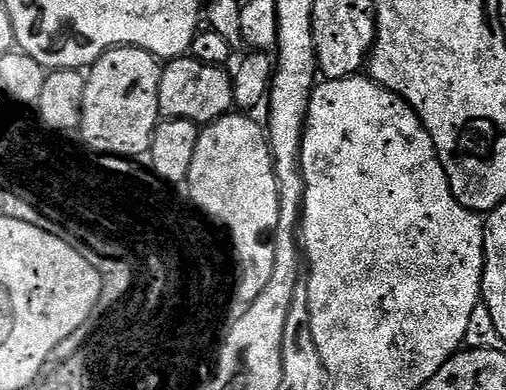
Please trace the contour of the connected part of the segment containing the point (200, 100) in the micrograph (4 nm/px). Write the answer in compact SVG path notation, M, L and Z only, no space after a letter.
M191 57L170 59L163 64L158 85L158 105L164 119L189 119L197 125L207 125L233 110L232 77L224 67L215 67Z

